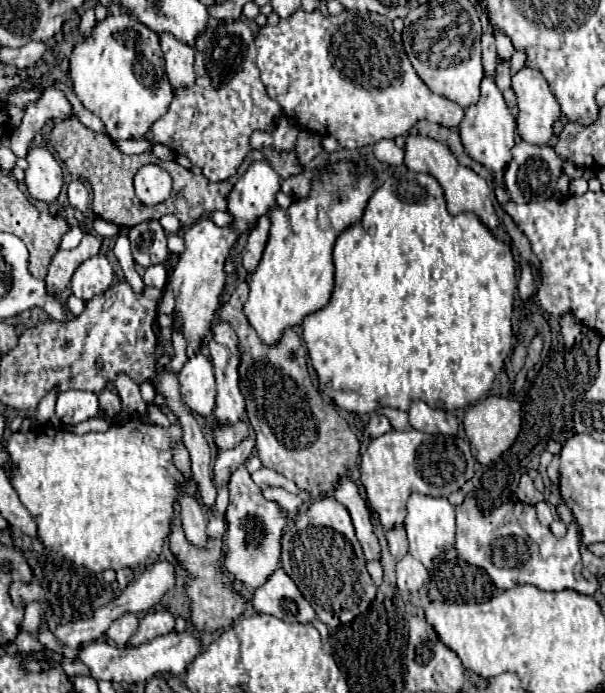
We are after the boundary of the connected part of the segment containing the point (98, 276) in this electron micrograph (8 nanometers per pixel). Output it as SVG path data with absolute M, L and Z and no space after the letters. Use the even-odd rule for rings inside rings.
M95 255L81 263L71 279L73 295L87 301L103 293L113 283L113 269L105 255Z

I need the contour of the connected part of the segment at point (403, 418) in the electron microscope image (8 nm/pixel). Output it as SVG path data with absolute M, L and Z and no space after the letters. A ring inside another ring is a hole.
M377 409L377 413L387 415L387 417L391 419L391 425L393 425L395 429L399 429L399 431L401 431L401 429L411 429L407 411L395 411L395 409Z

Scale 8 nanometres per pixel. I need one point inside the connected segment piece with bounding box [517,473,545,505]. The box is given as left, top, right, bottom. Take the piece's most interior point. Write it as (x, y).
(527, 493)

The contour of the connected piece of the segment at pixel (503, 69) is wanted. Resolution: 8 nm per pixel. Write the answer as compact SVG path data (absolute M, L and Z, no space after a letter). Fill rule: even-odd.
M497 61L497 77L495 77L495 83L497 83L497 87L499 87L501 91L509 89L509 85L511 85L511 75L509 75L509 61L505 61L505 63Z

